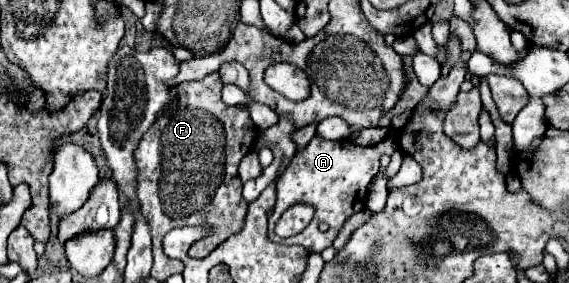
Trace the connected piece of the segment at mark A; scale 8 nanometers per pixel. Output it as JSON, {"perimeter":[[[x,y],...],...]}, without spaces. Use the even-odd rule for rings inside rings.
{"perimeter":[[[315,134],[305,148],[295,152],[295,156],[287,164],[287,168],[275,180],[277,202],[275,202],[273,214],[269,218],[269,238],[273,242],[281,242],[281,244],[301,244],[307,252],[323,252],[323,248],[333,244],[343,222],[351,214],[365,208],[367,186],[373,180],[373,176],[379,172],[379,156],[383,156],[383,154],[391,156],[395,148],[397,148],[395,136],[387,136],[383,142],[379,142],[375,146],[359,146],[359,144],[353,144],[351,140],[325,140]],[[295,202],[307,202],[307,204],[315,206],[315,216],[301,234],[291,236],[291,238],[279,238],[273,232],[273,228],[275,228],[277,220],[281,218],[283,210],[293,206]],[[321,222],[329,224],[327,232],[319,230]]]}

